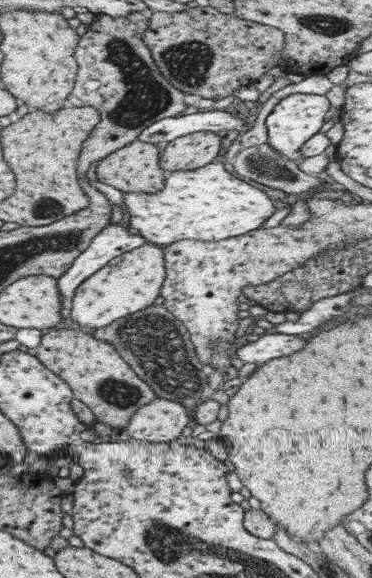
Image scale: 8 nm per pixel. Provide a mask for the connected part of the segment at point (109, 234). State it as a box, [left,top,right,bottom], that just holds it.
[57,223,144,304]

